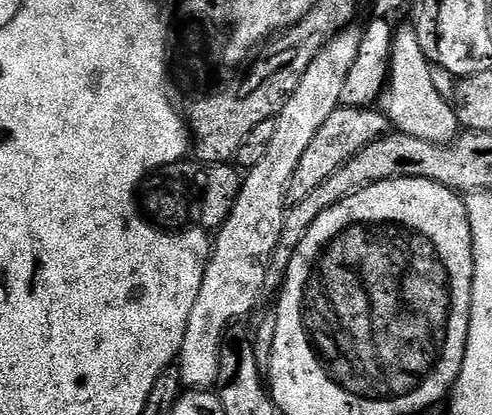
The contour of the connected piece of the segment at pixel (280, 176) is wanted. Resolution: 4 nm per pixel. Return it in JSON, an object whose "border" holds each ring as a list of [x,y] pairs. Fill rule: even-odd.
{"border":[[[349,25],[339,28],[332,38],[310,61],[310,69],[302,73],[302,81],[298,81],[298,89],[286,101],[286,105],[280,110],[271,124],[272,136],[268,139],[268,148],[264,156],[249,169],[248,175],[243,176],[238,193],[238,201],[230,213],[230,217],[223,223],[214,235],[214,250],[212,258],[208,261],[208,268],[202,277],[202,289],[198,289],[198,301],[194,301],[194,309],[190,309],[190,321],[186,321],[186,337],[182,337],[182,349],[178,356],[180,368],[180,382],[185,388],[208,389],[213,386],[218,377],[220,368],[220,350],[224,348],[224,337],[229,327],[239,324],[256,307],[260,295],[265,294],[264,282],[268,267],[272,264],[272,255],[276,251],[278,241],[282,237],[284,228],[284,216],[289,206],[288,190],[290,189],[290,177],[294,177],[294,169],[298,169],[298,161],[302,161],[302,153],[306,153],[310,141],[314,141],[314,133],[322,129],[322,124],[329,119],[334,109],[341,107],[340,98],[342,89],[345,88],[346,77],[358,58],[359,45],[362,43],[361,28]]]}

